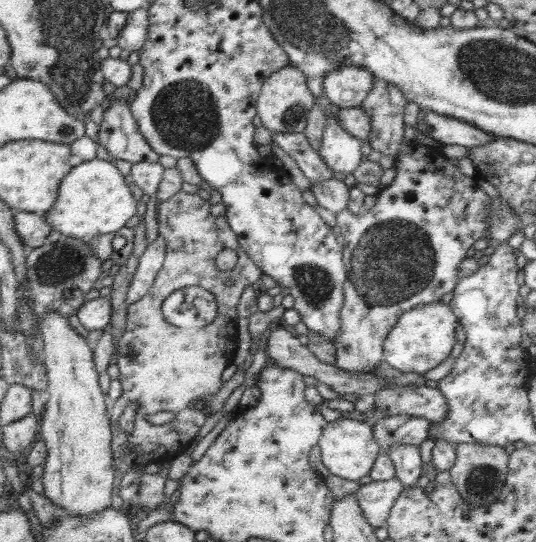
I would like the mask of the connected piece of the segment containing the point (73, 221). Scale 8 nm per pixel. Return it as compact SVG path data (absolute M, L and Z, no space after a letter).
M97 157L87 162L74 166L59 183L57 200L54 205L44 213L44 219L51 225L52 230L60 232L64 238L74 236L75 238L93 238L125 227L129 218L137 212L137 200L129 191L127 178L108 161Z

